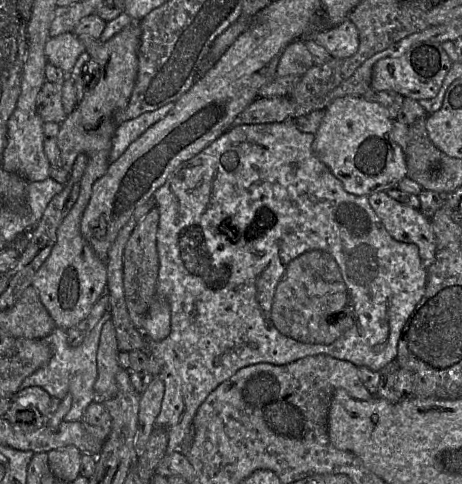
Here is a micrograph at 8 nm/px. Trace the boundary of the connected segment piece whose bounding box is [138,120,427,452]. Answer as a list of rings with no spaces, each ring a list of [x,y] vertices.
[[[294,120],[231,126],[201,152],[178,166],[153,195],[159,210],[156,297],[164,298],[170,304],[171,331],[165,339],[154,341],[142,329],[138,330],[147,342],[146,350],[150,356],[157,358],[162,366],[159,375],[164,381],[165,392],[155,425],[168,430],[167,452],[187,447],[191,441],[193,419],[200,405],[214,389],[243,367],[262,362],[285,365],[307,356],[324,354],[350,361],[356,367],[365,366],[380,371],[396,360],[402,330],[425,293],[426,264],[415,244],[391,237],[369,204],[368,196],[357,196],[344,189],[342,183],[313,153],[313,141],[314,135],[299,131]]]

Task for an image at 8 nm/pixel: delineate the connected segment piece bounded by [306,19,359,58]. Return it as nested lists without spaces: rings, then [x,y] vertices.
[[[348,19],[329,29],[308,35],[317,44],[328,50],[334,58],[353,56],[359,47],[359,33],[355,25]]]

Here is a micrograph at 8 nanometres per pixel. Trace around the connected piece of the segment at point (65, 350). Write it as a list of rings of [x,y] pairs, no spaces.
[[[107,311],[87,338],[77,347],[71,347],[67,343],[65,329],[55,328],[44,338],[52,350],[49,362],[26,377],[20,385],[20,389],[38,386],[44,389],[51,397],[56,397],[60,400],[70,393],[72,395],[71,408],[64,416],[64,421],[80,421],[87,406],[97,399],[94,391],[94,383],[97,378],[97,351],[102,327],[109,319],[111,319],[111,314],[110,311]]]

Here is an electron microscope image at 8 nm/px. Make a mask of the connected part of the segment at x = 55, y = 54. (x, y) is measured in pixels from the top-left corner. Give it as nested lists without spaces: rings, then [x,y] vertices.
[[[73,32],[49,37],[44,46],[47,62],[69,73],[79,55],[86,50],[84,44]]]

